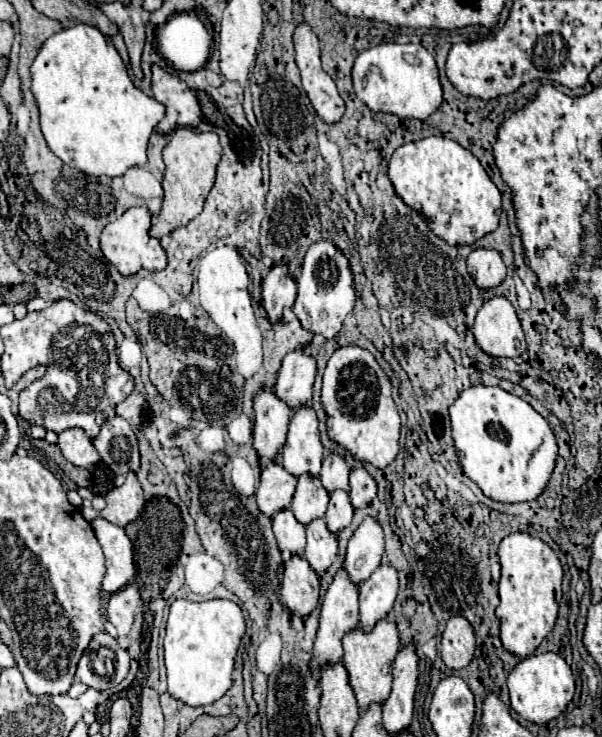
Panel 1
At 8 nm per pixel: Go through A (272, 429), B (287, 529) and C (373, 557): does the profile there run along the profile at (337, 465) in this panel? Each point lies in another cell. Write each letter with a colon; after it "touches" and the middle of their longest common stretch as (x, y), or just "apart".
A: apart
B: apart
C: apart

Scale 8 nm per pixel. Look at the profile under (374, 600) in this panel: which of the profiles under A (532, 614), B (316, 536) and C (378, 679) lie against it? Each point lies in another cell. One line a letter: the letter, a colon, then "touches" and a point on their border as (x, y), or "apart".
A: apart
B: apart
C: touches (374, 627)

